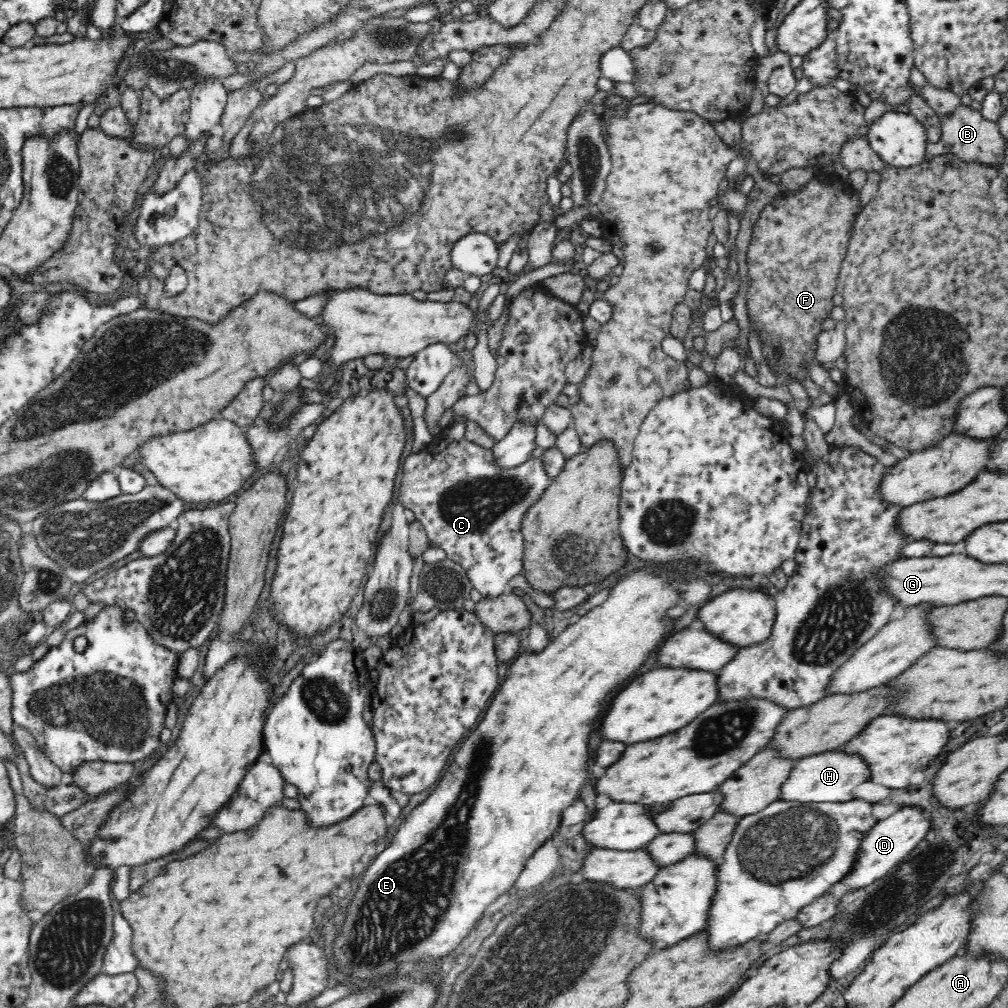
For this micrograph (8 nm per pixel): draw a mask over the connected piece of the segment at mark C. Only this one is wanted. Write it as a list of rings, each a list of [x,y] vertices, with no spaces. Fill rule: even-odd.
[[[462,418],[456,425],[443,427],[425,448],[410,453],[404,459],[397,502],[412,510],[415,520],[426,531],[430,546],[442,548],[446,558],[462,565],[474,590],[478,590],[482,597],[498,596],[508,591],[508,582],[524,570],[524,537],[520,531],[522,516],[540,500],[551,480],[540,458],[528,459],[514,468],[496,467],[490,449],[464,439],[467,421]]]

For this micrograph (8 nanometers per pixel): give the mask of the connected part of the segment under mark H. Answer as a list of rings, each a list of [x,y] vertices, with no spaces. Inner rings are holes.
[[[838,750],[826,751],[797,759],[776,799],[799,803],[846,802],[850,800],[850,790],[866,780],[870,780],[870,770],[860,756]]]

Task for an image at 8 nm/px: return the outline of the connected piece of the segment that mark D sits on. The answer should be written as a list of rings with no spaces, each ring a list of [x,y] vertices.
[[[902,807],[888,818],[878,821],[864,834],[856,850],[856,860],[840,883],[848,887],[848,892],[852,892],[886,876],[888,870],[898,866],[904,860],[904,856],[908,856],[908,853],[918,846],[918,842],[926,836],[928,830],[930,830],[930,822],[927,815],[922,813],[921,809],[913,807]]]

